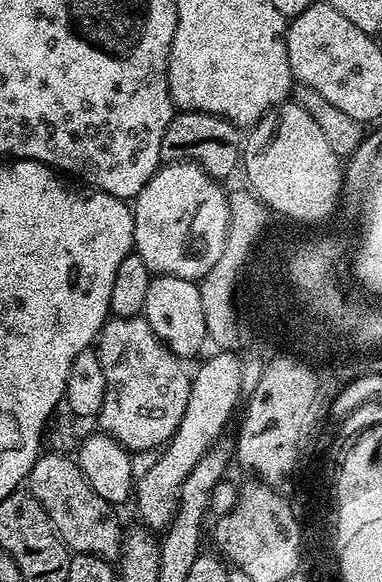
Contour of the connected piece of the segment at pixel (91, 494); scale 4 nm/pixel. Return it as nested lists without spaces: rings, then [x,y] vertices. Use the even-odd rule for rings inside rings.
[[[46,451],[38,455],[31,466],[27,490],[47,510],[47,518],[55,526],[59,538],[70,553],[91,554],[100,560],[116,561],[121,554],[123,527],[117,521],[114,505],[109,504],[92,489],[83,470],[72,455],[64,452]]]

